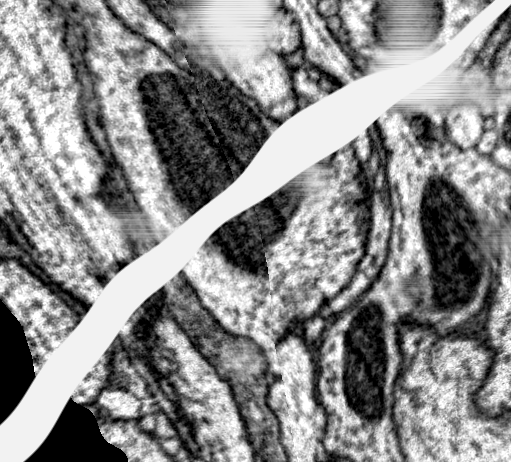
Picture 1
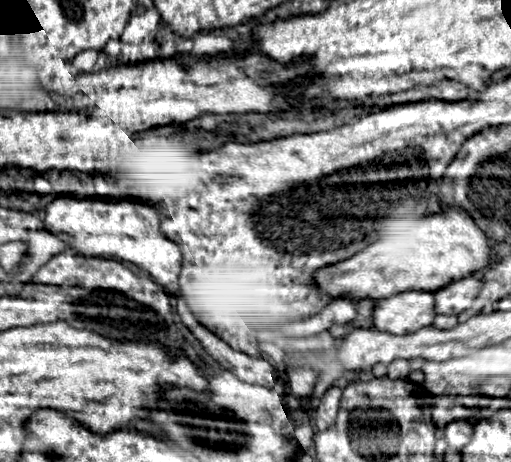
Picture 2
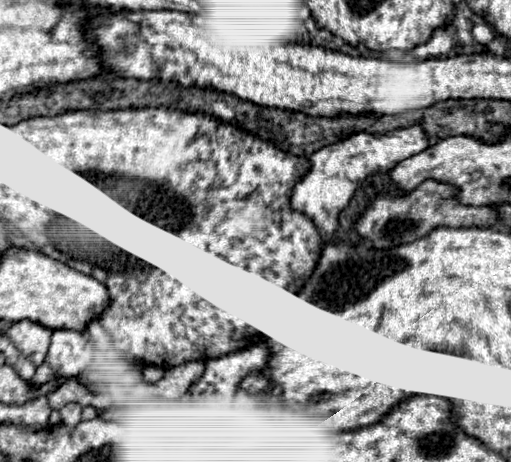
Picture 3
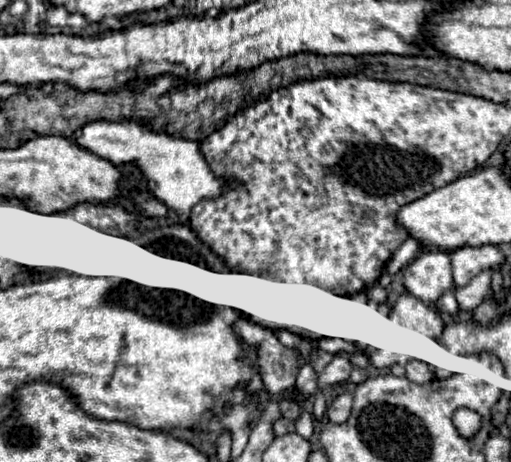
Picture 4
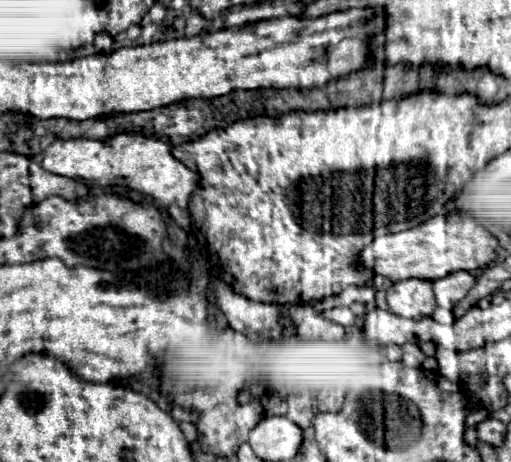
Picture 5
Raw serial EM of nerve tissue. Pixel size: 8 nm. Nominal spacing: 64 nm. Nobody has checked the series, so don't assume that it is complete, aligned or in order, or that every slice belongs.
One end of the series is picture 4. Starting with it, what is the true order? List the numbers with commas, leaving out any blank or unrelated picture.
4, 3, 5, 2, 1

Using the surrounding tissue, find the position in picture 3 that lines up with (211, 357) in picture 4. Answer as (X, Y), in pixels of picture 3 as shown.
(281, 379)

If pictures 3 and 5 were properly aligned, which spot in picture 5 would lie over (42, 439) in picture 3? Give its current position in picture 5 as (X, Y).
(444, 382)

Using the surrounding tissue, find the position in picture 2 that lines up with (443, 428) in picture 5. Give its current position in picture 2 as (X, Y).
(419, 439)

